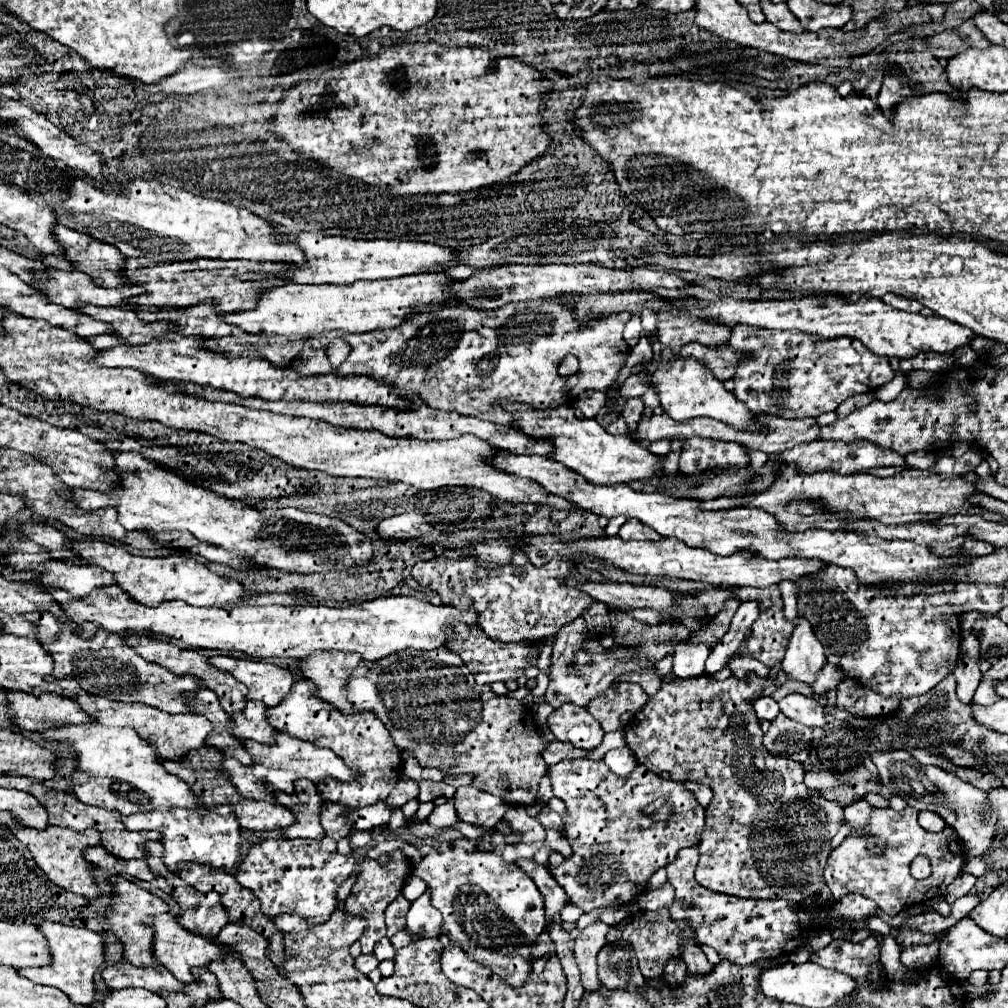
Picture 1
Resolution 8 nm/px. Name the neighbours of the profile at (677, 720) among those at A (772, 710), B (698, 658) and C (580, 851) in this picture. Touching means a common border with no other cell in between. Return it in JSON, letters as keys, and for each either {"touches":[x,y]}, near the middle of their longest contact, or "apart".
{"A":{"touches":[754,710]},"B":{"touches":[690,677]},"C":{"touches":[704,827]}}

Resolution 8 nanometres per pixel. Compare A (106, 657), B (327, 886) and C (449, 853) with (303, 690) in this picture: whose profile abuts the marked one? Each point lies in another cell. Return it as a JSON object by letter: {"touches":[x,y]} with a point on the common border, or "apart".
{"A":"apart","B":{"touches":[338,803]},"C":"apart"}

